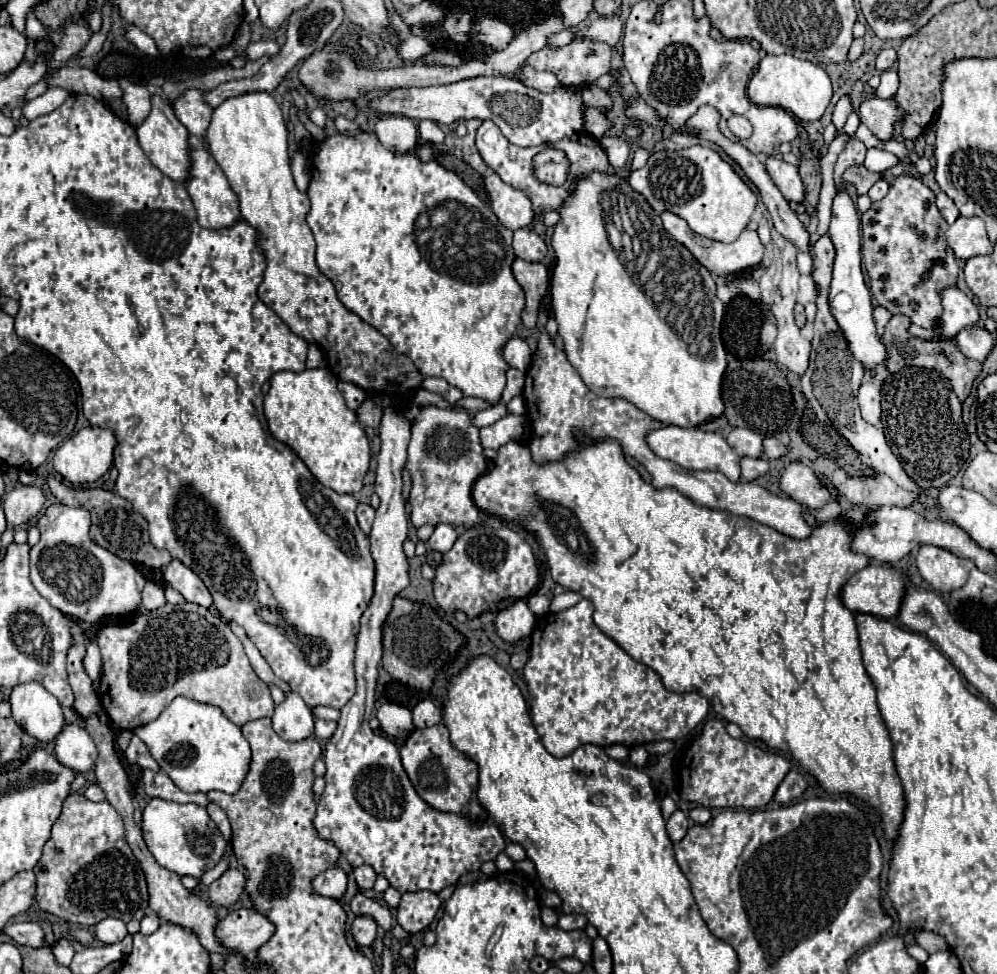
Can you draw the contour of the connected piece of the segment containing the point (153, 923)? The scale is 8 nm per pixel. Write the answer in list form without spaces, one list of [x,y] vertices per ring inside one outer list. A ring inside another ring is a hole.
[[[148,913],[148,915],[142,919],[140,931],[142,931],[144,935],[150,935],[150,933],[154,933],[154,929],[158,929],[158,925],[160,925],[158,915],[156,915],[156,913]]]

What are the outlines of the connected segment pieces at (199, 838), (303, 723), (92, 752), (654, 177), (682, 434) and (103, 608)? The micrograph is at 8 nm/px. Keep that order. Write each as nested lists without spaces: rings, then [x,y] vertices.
[[[150,799],[144,807],[144,819],[142,819],[142,831],[144,831],[144,841],[154,855],[154,859],[182,875],[192,875],[200,877],[204,871],[212,869],[224,855],[226,849],[226,839],[210,819],[204,807],[198,805],[180,805],[174,801],[166,799]]]
[[[298,693],[286,695],[286,701],[276,705],[272,717],[274,731],[286,741],[302,741],[314,733],[314,717]]]
[[[70,723],[62,729],[62,733],[56,737],[56,759],[76,771],[86,773],[96,763],[98,751],[92,741],[92,737],[86,733],[86,729],[78,723]]]
[[[692,145],[680,151],[656,151],[648,157],[646,167],[630,173],[630,185],[644,195],[656,213],[672,211],[688,221],[690,229],[714,241],[732,243],[746,229],[758,205],[756,193],[742,181],[730,163],[714,149]]]
[[[660,427],[652,429],[646,435],[648,447],[662,459],[674,461],[682,465],[684,469],[696,469],[696,471],[720,471],[730,481],[740,481],[740,457],[730,449],[726,439],[718,433],[702,431],[702,429],[680,429],[680,427]]]
[[[52,503],[40,513],[36,527],[40,529],[40,541],[30,549],[30,581],[36,591],[44,599],[48,599],[52,607],[60,609],[64,615],[76,617],[82,623],[96,623],[102,617],[110,615],[126,615],[140,607],[140,593],[144,589],[146,579],[132,563],[102,549],[88,537],[90,513],[86,509],[74,509],[64,503]]]

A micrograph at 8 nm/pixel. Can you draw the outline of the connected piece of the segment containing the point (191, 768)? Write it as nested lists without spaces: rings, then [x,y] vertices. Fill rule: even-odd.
[[[180,695],[160,713],[156,721],[134,729],[134,733],[148,745],[160,769],[170,775],[182,791],[208,793],[216,789],[224,793],[238,793],[249,771],[250,745],[240,727],[234,725],[216,705],[198,703]]]

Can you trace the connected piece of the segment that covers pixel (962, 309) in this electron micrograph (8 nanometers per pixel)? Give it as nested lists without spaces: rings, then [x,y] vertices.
[[[958,287],[942,291],[942,339],[952,339],[964,327],[976,327],[980,323],[978,307]]]

